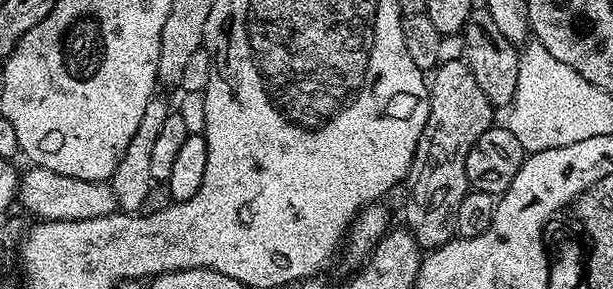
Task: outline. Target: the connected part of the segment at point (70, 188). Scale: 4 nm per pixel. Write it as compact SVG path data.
M31 165L27 167L27 170L24 168L22 170L21 176L19 178L19 195L17 198L18 204L21 206L24 205L31 213L36 213L36 218L45 220L45 221L76 221L77 219L97 219L101 215L109 215L110 213L116 212L117 206L115 204L115 196L111 194L111 186L108 182L105 181L90 181L89 179L73 179L69 175L61 175L57 171L49 171L45 167L40 165Z

